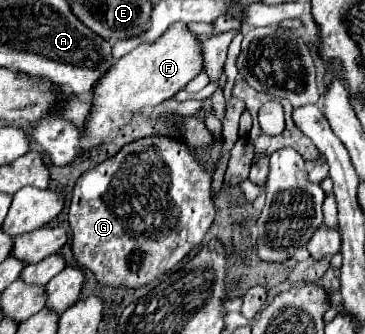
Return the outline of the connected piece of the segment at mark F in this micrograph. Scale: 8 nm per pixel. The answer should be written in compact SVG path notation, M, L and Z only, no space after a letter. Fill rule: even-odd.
M176 22L158 38L154 44L142 44L130 54L116 60L110 70L96 82L92 90L92 108L84 126L80 128L80 144L84 152L98 148L114 130L128 124L126 114L138 114L142 110L154 108L156 104L172 98L182 90L196 74L202 72L200 44L194 34L186 30L186 24Z

